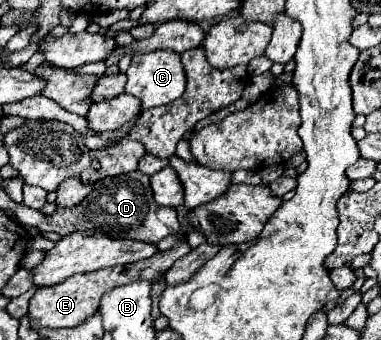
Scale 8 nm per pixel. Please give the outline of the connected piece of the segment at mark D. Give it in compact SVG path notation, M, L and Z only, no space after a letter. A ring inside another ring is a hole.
M139 170L129 174L119 174L115 178L103 178L93 184L91 194L79 202L73 208L61 208L57 206L53 214L45 216L41 224L37 224L39 232L57 232L61 236L67 236L75 230L87 232L87 234L105 234L109 238L129 238L139 242L159 242L169 234L179 232L179 220L177 212L173 208L157 206L153 200L153 190L149 186L149 176L141 174Z

